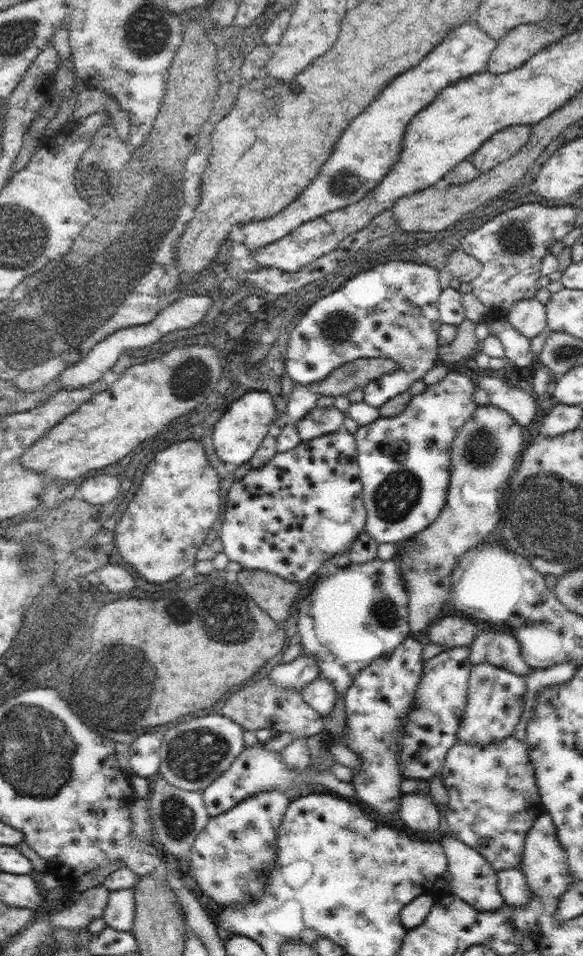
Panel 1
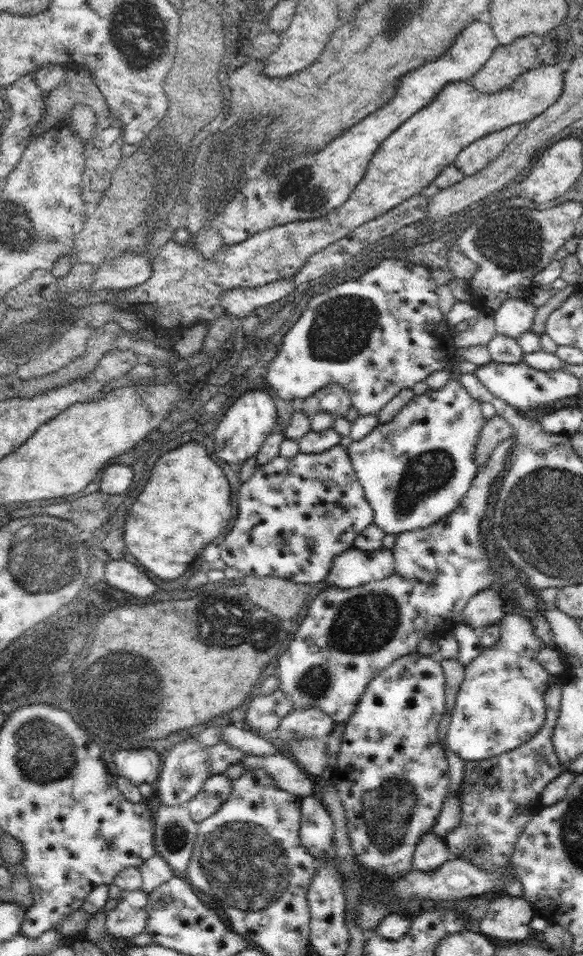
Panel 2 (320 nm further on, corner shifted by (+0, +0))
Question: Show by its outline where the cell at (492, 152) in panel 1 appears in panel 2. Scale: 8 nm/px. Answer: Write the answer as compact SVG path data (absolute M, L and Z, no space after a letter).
M514 124L506 129L491 133L469 144L457 156L455 165L464 176L472 176L480 172L514 140L524 124Z

